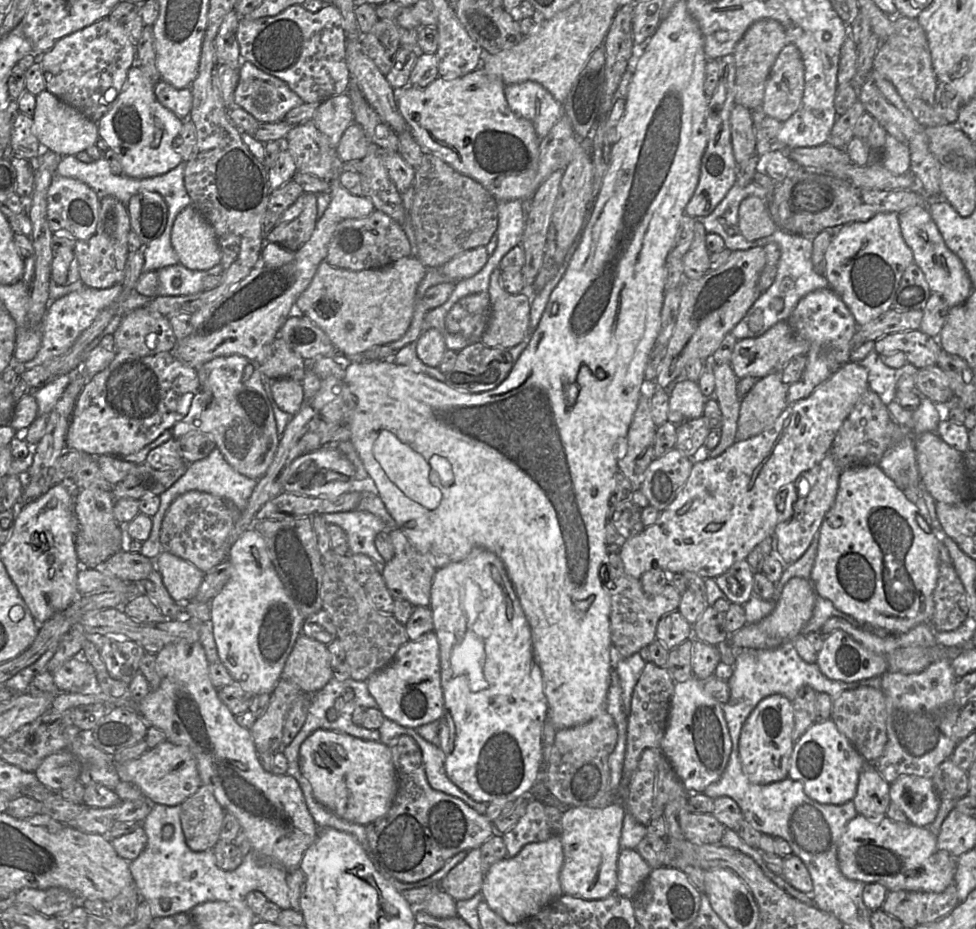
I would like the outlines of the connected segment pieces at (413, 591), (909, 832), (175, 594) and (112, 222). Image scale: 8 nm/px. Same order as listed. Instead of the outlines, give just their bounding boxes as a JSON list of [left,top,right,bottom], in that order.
[[380,528,437,607],[838,815,957,893],[154,551,204,603],[73,196,130,289]]

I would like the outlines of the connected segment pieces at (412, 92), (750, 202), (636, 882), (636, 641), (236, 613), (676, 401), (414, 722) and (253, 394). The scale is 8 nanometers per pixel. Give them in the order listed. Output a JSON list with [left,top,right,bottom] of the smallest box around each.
[[395,65,539,200],[738,196,778,241],[616,849,652,899],[600,553,681,658],[209,526,305,695],[668,379,706,425],[366,630,443,729],[171,355,280,480]]

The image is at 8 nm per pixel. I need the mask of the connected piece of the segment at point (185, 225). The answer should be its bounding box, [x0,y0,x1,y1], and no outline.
[171,205,221,270]

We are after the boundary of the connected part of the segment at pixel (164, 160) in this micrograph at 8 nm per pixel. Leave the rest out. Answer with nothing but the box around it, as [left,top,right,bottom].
[97,64,183,178]

